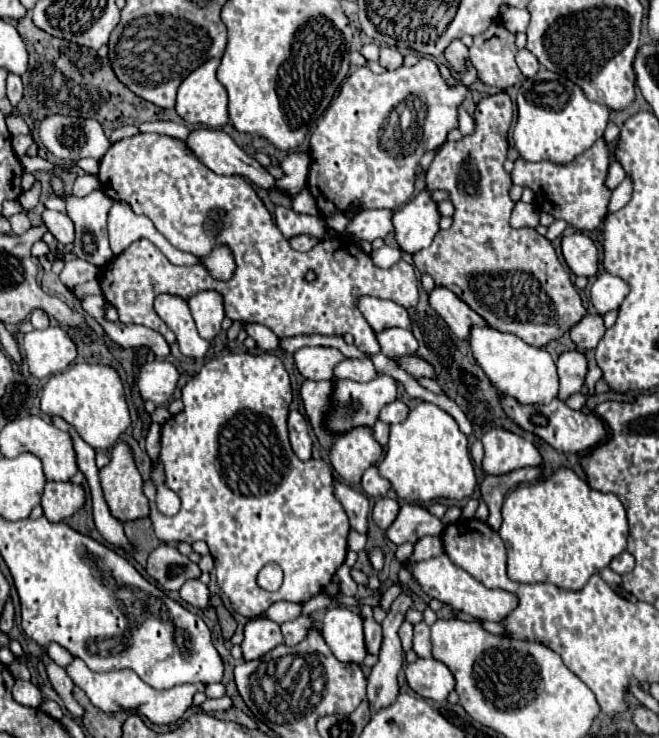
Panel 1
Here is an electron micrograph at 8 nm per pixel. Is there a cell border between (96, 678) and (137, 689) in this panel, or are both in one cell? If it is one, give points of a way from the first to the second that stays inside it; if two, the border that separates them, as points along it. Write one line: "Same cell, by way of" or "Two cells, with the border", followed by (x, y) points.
Same cell, by way of (117, 693)

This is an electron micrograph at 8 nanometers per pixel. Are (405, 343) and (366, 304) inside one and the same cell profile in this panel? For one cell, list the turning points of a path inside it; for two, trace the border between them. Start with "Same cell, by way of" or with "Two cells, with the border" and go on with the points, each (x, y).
Two cells, with the border (377, 333), (382, 332), (383, 330), (387, 330), (387, 328), (394, 327), (404, 328), (412, 331)

